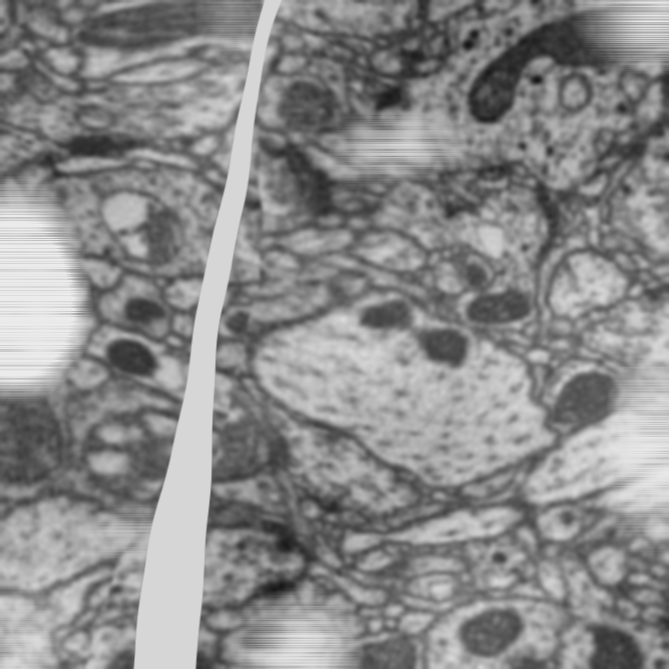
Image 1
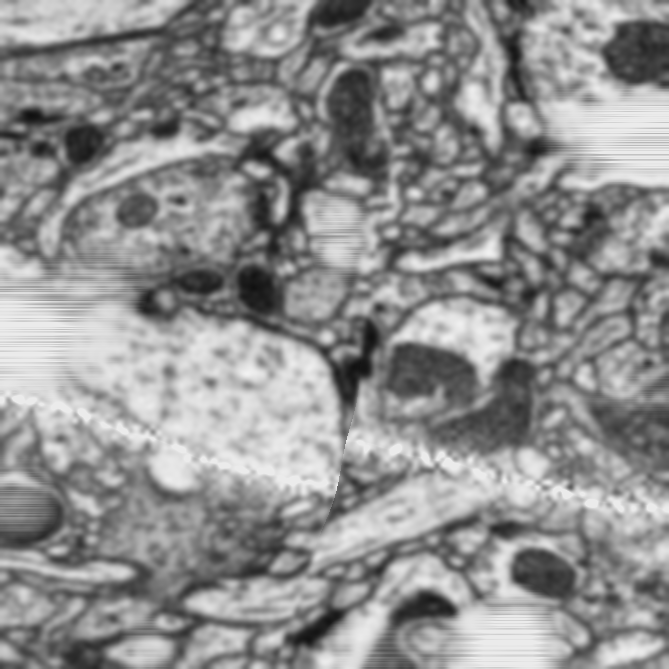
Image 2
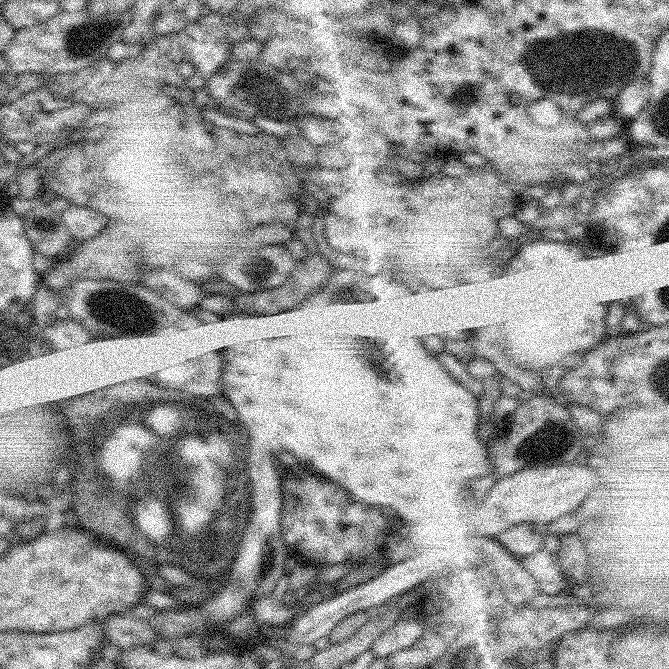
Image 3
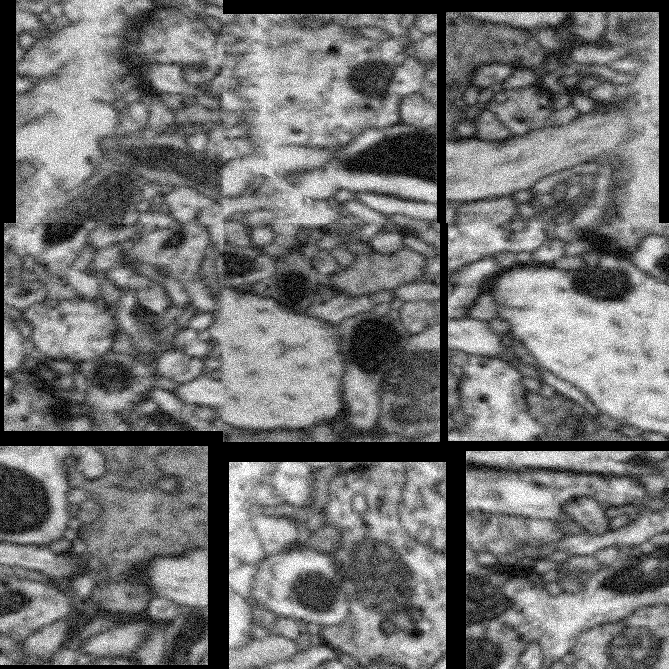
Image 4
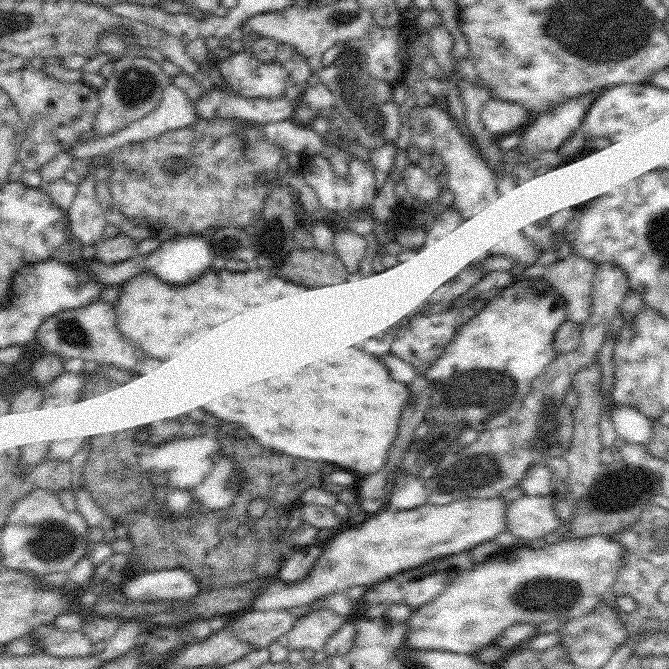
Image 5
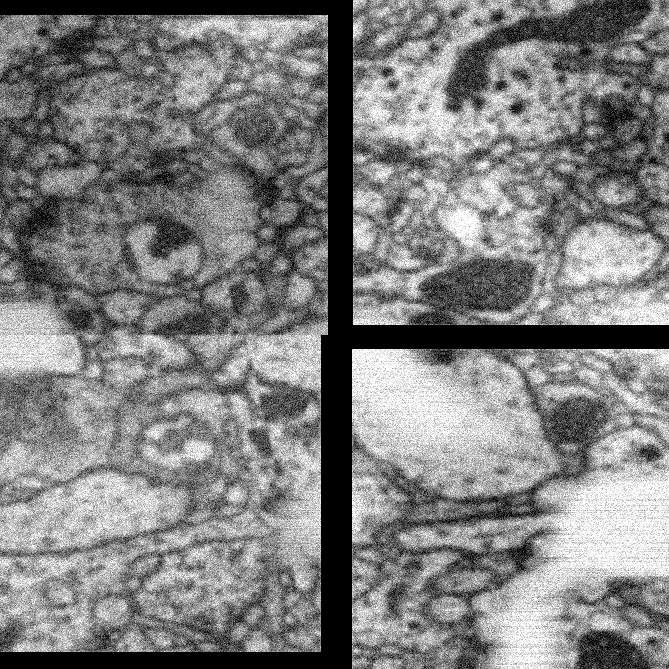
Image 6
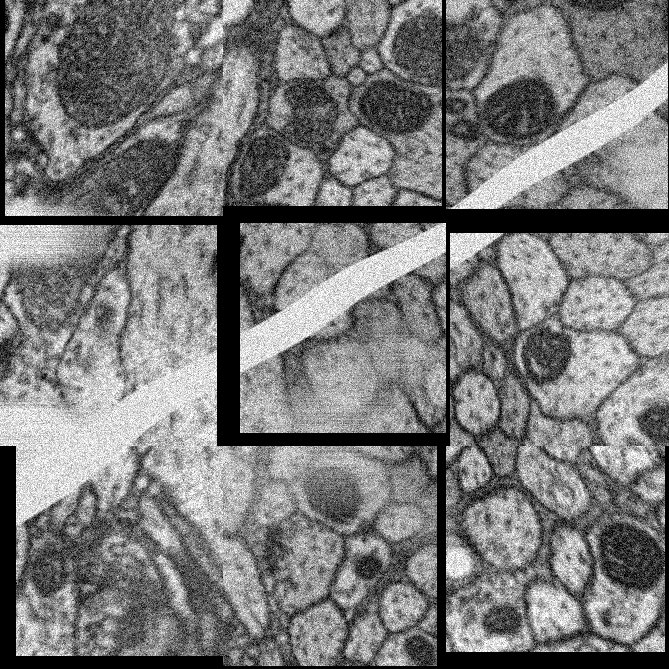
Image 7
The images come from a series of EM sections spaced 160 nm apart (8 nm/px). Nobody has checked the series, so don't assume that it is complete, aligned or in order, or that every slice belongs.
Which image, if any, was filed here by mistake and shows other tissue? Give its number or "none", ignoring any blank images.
7

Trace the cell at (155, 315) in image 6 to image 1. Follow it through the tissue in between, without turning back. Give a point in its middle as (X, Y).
(139, 304)

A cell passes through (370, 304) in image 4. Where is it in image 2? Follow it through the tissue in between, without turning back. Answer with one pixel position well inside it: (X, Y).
(360, 306)

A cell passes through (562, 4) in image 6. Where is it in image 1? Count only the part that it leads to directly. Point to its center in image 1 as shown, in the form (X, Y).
(501, 94)

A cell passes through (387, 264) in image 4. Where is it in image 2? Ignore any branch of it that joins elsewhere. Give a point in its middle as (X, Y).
(316, 295)

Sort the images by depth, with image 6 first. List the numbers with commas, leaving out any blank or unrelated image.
6, 1, 3, 5, 2, 4

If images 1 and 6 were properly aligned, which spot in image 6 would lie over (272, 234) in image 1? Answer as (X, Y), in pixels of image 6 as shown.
(251, 239)

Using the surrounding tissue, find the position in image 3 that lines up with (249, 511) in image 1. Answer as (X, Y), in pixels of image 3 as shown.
(228, 604)

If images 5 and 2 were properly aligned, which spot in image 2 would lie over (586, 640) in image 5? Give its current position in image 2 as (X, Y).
(579, 629)

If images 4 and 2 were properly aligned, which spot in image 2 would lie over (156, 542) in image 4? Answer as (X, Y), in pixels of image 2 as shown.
(156, 557)

